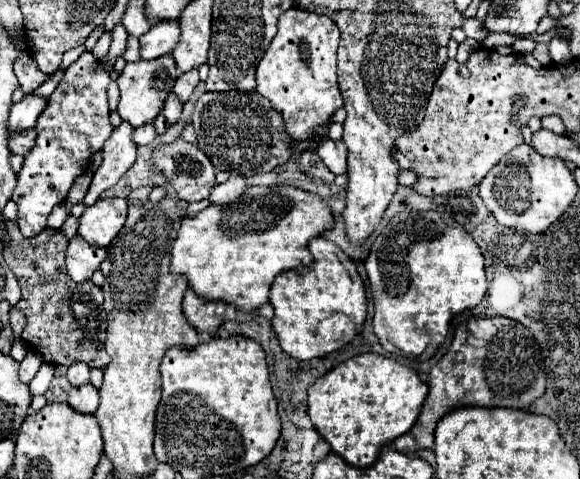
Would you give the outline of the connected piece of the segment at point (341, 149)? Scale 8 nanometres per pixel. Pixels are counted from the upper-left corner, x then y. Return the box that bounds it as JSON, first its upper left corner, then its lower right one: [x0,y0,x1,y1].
[316,140,348,174]

